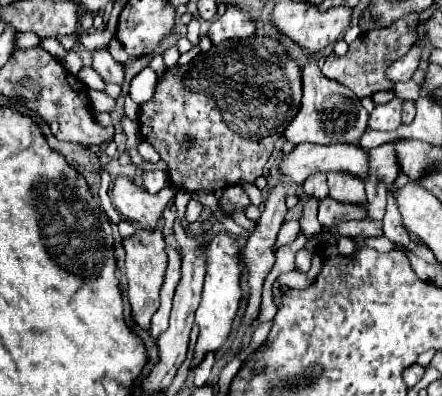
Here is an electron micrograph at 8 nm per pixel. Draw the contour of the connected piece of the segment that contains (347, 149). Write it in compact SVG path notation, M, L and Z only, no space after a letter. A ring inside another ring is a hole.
M332 143L332 145L298 145L290 155L282 159L282 175L294 183L304 185L312 173L340 171L354 175L362 181L368 179L368 153L354 143Z

